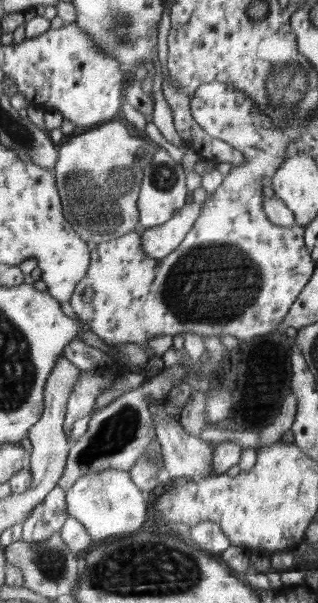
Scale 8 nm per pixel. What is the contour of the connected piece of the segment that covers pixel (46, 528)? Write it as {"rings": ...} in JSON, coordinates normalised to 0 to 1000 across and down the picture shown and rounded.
{"rings":[[[179,804],[72,864],[66,896],[116,902],[157,894],[160,887],[195,882],[192,877],[214,856],[204,811]]]}

